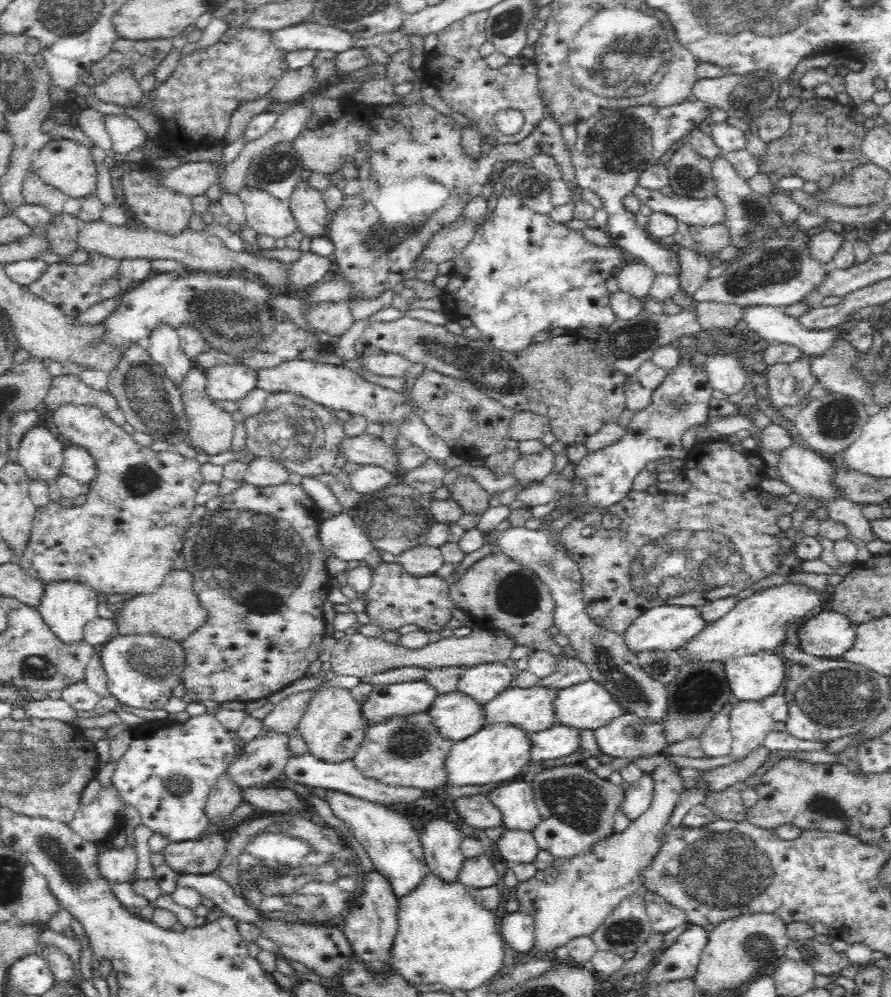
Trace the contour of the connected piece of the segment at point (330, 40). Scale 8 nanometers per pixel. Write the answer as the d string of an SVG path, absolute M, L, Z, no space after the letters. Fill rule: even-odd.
M300 23L278 30L270 30L274 45L287 54L300 50L329 51L336 54L348 50L356 44L358 37L333 26L318 23Z

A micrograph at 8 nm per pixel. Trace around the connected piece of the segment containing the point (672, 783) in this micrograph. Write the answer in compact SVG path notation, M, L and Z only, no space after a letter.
M662 754L666 764L656 766L656 769L650 773L652 777L652 802L646 812L642 813L634 822L621 833L615 833L608 839L602 839L594 843L588 851L581 855L569 859L555 859L550 868L538 871L534 878L519 882L515 888L516 900L519 902L519 911L522 914L529 914L534 919L535 935L534 947L531 952L535 957L553 956L554 950L558 946L566 946L570 940L580 936L591 936L598 930L598 926L604 922L604 919L618 906L620 900L630 893L640 893L642 897L647 893L646 887L640 882L640 870L646 868L655 854L662 846L664 836L664 826L670 820L670 814L674 813L674 808L679 802L680 796L686 790L688 784L682 776L678 775L681 770L675 764L671 764L671 756Z

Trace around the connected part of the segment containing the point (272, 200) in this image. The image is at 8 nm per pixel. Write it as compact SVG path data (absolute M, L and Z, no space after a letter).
M247 185L239 192L246 214L246 224L257 234L274 239L292 236L298 229L288 200L280 200L256 185Z

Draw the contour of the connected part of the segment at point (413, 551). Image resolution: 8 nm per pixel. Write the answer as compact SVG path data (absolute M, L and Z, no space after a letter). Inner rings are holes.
M426 543L412 547L397 556L396 563L416 577L434 575L444 560L439 547Z

